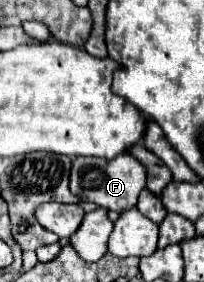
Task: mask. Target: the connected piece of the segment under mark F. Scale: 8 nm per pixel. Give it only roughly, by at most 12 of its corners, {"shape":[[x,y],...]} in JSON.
{"shape":[[130,154],[80,156],[70,190],[100,208],[126,212],[146,188]]}

